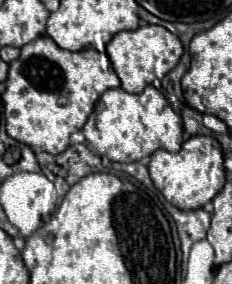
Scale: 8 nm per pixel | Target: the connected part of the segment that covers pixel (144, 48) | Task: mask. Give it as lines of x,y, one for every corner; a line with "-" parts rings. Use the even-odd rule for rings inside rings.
141,25
135,31
121,31
107,43
107,55
115,73
121,79
121,87
127,93
141,93
155,79
163,79
181,59
181,41
161,25

